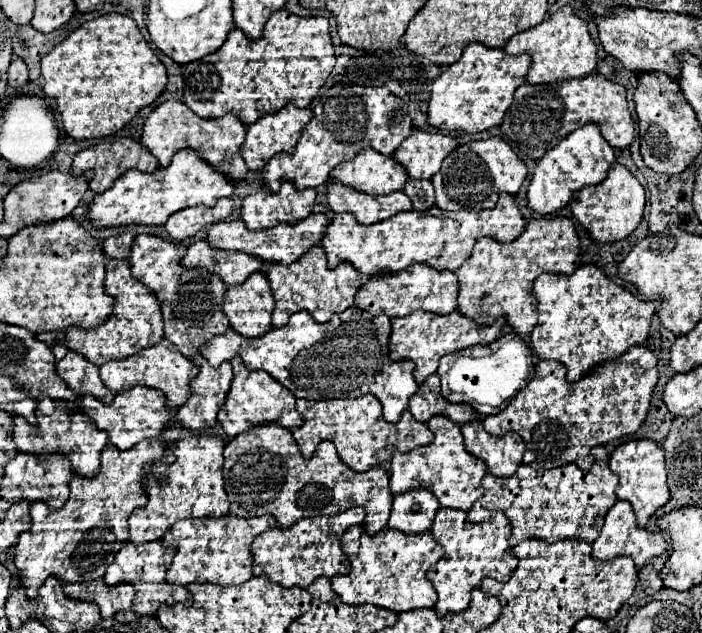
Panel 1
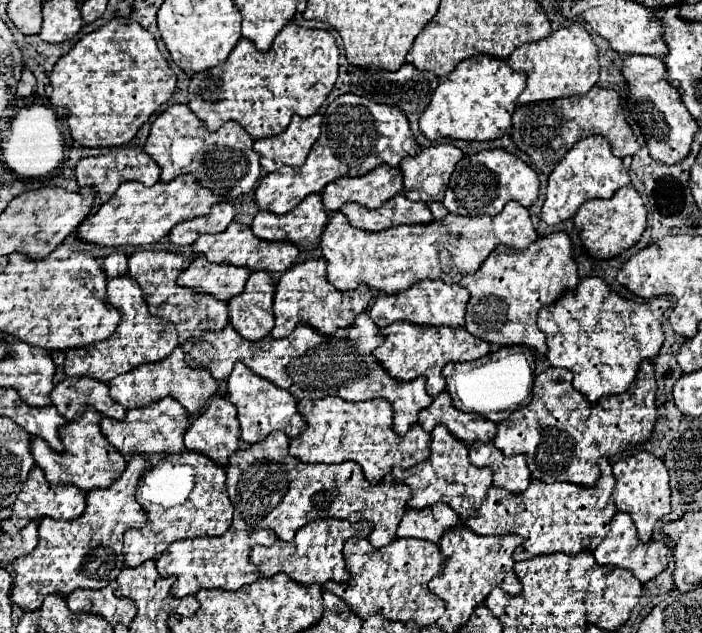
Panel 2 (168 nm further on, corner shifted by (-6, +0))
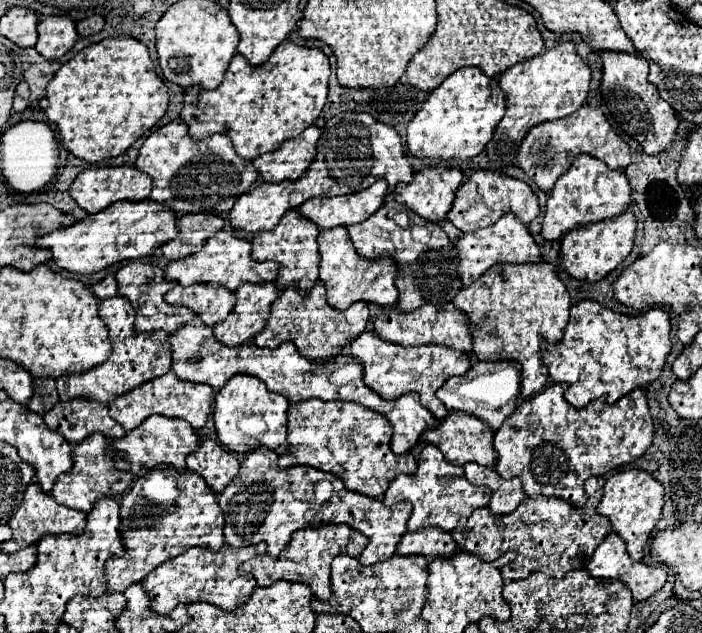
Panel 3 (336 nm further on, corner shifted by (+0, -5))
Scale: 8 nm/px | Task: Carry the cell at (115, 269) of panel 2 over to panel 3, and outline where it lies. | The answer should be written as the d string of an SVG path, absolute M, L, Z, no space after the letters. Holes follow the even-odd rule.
M108 273L102 281L98 281L96 285L92 285L92 293L94 293L98 299L114 297L114 295L118 293L118 283L116 283L114 273Z

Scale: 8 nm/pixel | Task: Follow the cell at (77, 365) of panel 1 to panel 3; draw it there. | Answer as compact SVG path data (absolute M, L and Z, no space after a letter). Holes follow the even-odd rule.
M68 399L68 403L58 401L50 411L46 411L44 421L70 443L78 443L96 431L106 437L126 435L124 427L108 415L108 405L94 403L94 399Z

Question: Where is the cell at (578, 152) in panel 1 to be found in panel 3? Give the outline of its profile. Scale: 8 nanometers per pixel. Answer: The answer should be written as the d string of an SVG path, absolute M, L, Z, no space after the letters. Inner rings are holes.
M578 155L568 173L564 173L548 193L546 215L542 221L544 239L562 239L566 231L578 225L594 223L600 219L622 213L630 203L630 185L624 171L612 171L606 163L592 155Z

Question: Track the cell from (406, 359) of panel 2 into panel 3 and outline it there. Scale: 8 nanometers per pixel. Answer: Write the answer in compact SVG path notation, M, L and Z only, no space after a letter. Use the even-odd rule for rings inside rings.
M362 333L350 343L352 355L364 365L364 383L374 389L384 399L398 399L408 391L416 391L420 395L420 403L432 411L434 417L442 419L446 413L444 403L436 397L436 389L452 375L464 375L470 369L470 355L464 351L452 351L450 347L432 345L418 345L418 347L404 347L388 343L374 333Z

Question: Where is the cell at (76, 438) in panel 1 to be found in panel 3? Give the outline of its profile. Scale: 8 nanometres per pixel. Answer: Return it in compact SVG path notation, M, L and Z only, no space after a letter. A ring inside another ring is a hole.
M96 431L96 435L88 435L88 439L84 439L84 443L76 443L76 447L72 449L74 467L68 473L58 475L58 479L50 491L50 495L56 499L56 503L88 513L102 495L118 495L130 485L134 475L128 471L116 469L112 457L106 453L106 447L108 447L108 443L106 443L104 435L100 435L98 431Z

